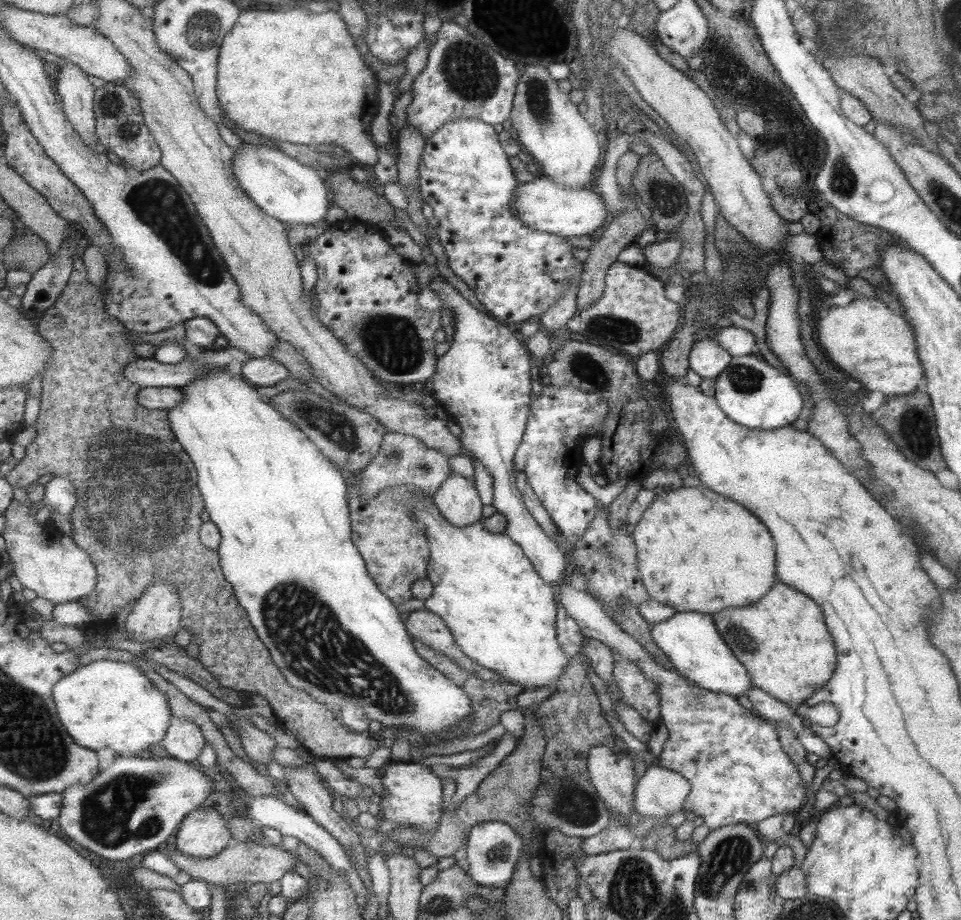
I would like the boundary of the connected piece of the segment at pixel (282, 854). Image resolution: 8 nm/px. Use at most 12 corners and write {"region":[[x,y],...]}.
{"region":[[245,841],[211,858],[175,847],[169,858],[192,879],[231,889],[268,886],[293,871],[277,844]]}

